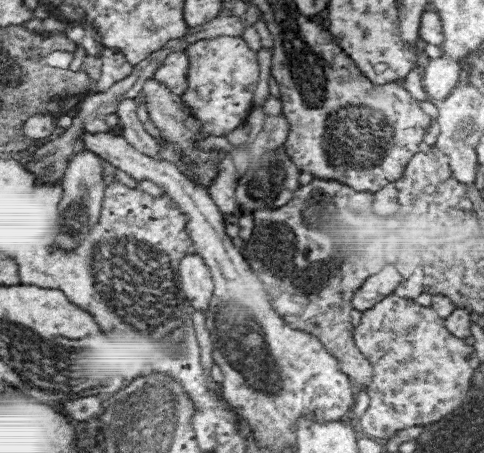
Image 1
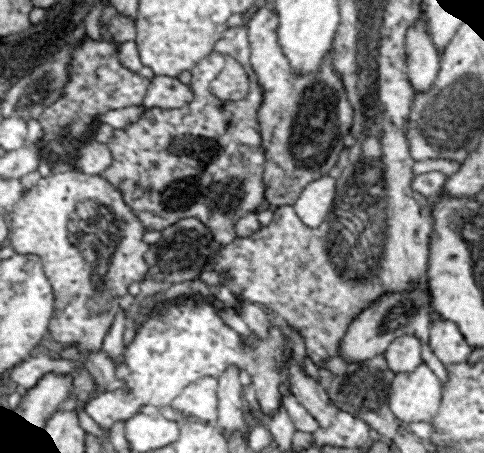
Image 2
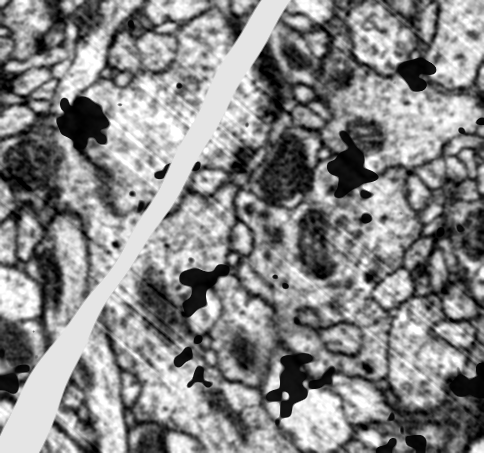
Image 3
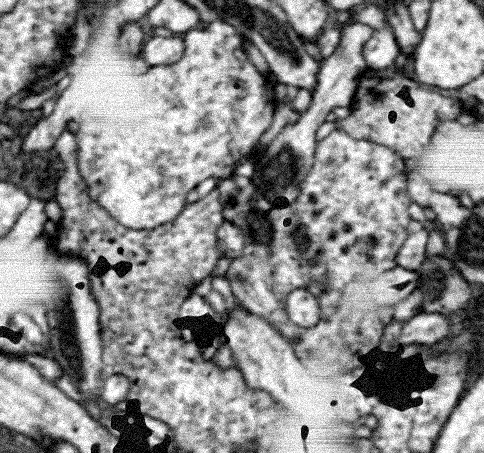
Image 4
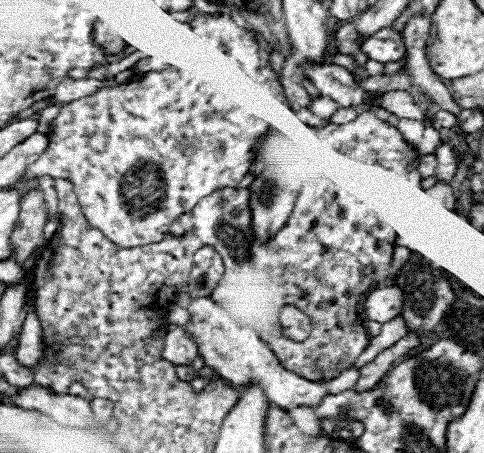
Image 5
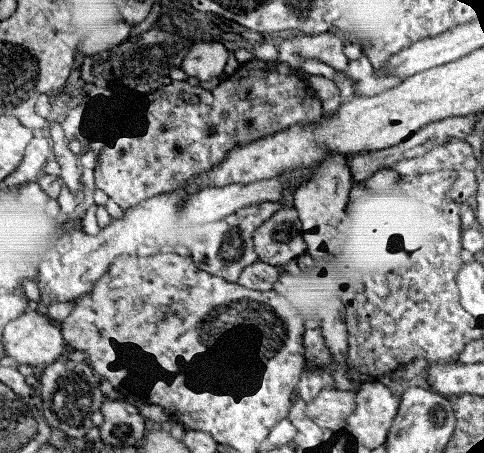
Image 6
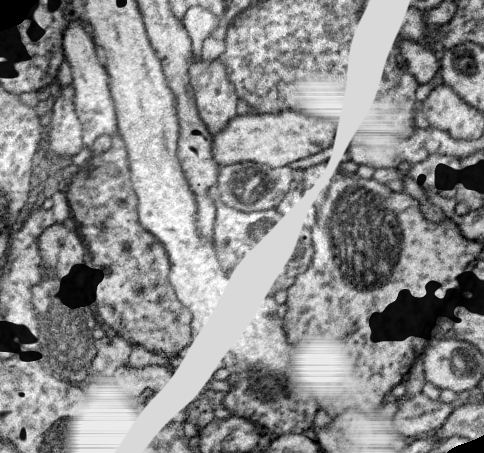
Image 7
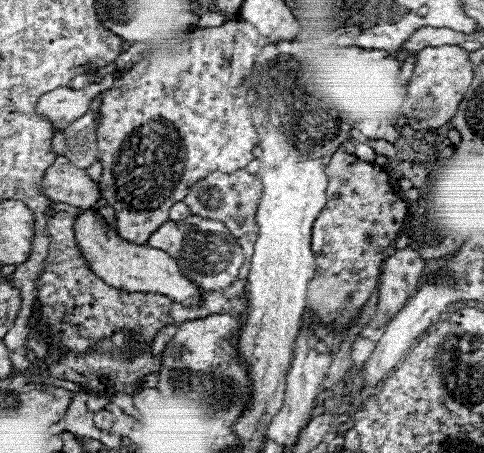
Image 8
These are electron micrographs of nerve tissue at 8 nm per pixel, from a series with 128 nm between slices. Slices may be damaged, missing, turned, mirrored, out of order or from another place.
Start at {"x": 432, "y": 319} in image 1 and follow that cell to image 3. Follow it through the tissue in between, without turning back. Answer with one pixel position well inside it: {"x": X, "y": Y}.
{"x": 420, "y": 365}

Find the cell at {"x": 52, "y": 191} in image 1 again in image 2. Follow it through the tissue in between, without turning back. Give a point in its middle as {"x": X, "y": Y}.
{"x": 403, "y": 353}

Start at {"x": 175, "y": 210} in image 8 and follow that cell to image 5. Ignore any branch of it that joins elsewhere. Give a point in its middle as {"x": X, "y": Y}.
{"x": 182, "y": 224}

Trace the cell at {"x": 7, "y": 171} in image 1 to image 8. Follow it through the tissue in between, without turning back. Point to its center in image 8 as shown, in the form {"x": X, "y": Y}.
{"x": 14, "y": 222}

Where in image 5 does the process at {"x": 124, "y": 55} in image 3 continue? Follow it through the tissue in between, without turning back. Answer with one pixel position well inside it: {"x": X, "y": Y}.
{"x": 110, "y": 36}

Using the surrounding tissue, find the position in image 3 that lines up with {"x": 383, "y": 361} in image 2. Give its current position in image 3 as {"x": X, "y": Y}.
{"x": 34, "y": 197}

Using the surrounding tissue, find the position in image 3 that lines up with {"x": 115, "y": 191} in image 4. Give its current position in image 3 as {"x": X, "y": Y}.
{"x": 103, "y": 184}

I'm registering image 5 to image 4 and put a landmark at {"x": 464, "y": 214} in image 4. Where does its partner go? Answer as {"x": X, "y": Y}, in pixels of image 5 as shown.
{"x": 477, "y": 194}

